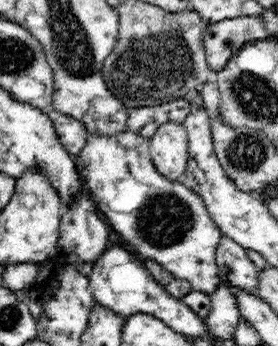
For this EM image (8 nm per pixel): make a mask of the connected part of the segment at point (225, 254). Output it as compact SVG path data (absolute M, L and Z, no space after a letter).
M221 237L215 253L219 276L229 287L238 287L257 295L257 267L250 261L246 250L229 237Z

